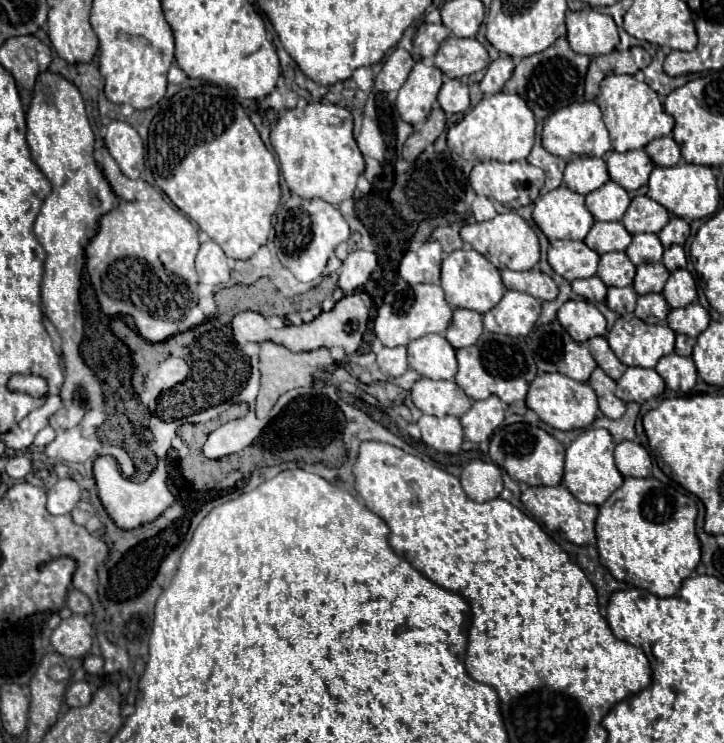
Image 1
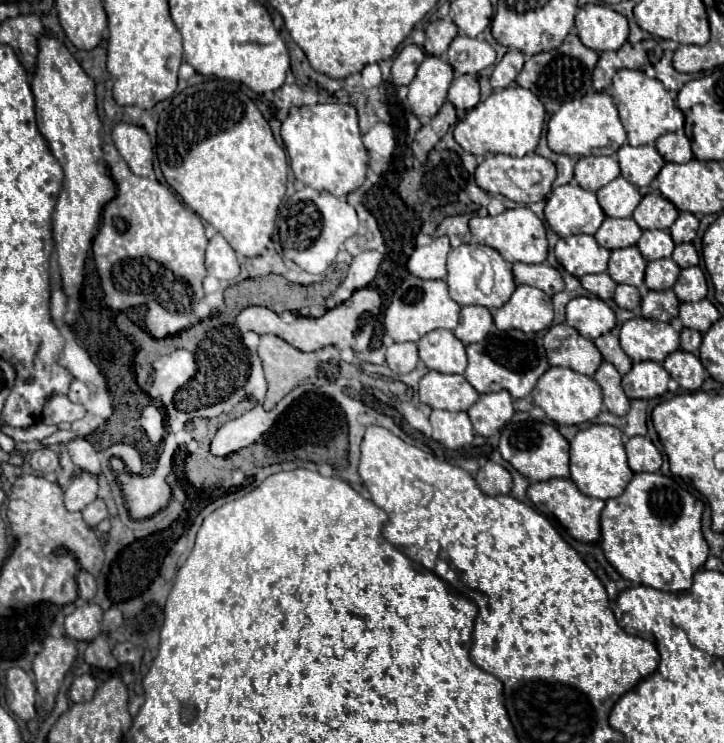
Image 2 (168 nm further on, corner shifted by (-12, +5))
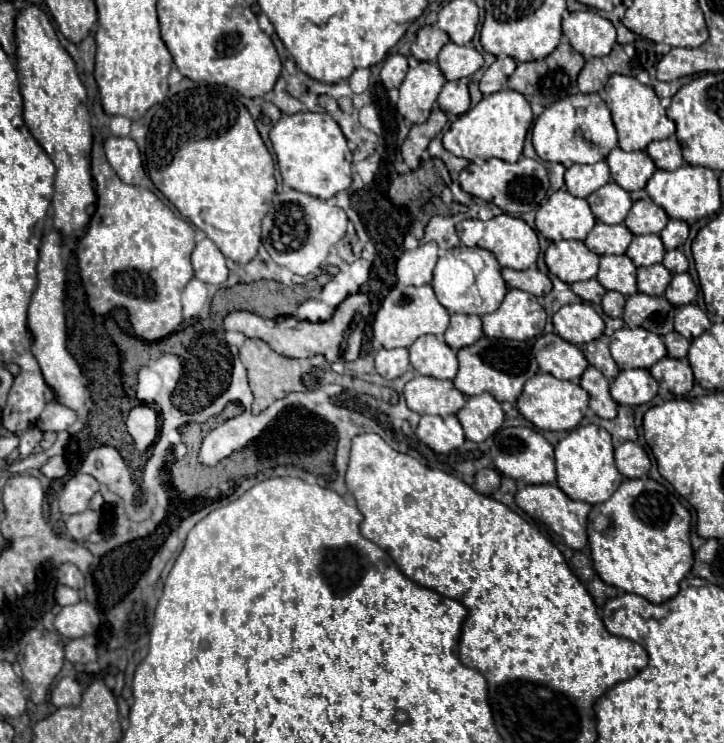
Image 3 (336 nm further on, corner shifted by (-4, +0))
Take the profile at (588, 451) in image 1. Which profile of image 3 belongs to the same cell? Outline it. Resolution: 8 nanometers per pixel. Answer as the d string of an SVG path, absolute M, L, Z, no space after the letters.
M580 426L568 432L566 438L562 438L556 444L556 484L558 488L572 500L582 500L588 504L600 504L606 502L614 492L616 486L624 480L624 476L616 470L614 464L614 446L610 434L596 426Z

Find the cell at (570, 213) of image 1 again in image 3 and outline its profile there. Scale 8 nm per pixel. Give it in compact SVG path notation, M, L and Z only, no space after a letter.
M550 185L547 196L536 208L535 226L538 234L548 240L584 240L594 228L596 218L584 198L572 196L568 190L552 192Z

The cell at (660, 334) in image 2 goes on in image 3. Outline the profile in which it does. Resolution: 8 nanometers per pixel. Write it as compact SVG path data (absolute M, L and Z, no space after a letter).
M620 328L610 338L610 354L616 364L626 368L650 368L666 356L666 346L660 336L644 328Z

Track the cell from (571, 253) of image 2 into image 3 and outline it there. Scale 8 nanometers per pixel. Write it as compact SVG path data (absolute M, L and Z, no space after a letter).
M558 240L546 250L546 266L550 274L566 284L596 278L598 254L588 250L580 240Z

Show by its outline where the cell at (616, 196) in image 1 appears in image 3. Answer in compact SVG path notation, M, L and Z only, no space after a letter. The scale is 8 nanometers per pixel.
M608 182L598 192L588 196L588 204L600 222L620 224L620 222L624 222L630 206L632 206L632 200L624 188L616 186L616 182Z

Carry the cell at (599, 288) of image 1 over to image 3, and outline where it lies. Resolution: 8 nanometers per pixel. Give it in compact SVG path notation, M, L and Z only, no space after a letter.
M596 278L586 280L586 282L576 282L576 284L572 284L570 288L572 288L572 292L574 292L576 296L580 296L584 302L592 302L592 304L600 304L602 296L606 294L604 286L602 286Z

